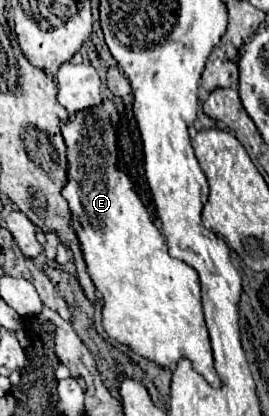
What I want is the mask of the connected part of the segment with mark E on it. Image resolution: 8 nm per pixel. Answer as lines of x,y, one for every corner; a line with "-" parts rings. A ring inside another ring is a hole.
102,100
100,104
74,112
66,122
60,124
62,138
66,142
68,156
68,180
62,188
62,196
70,206
70,226
76,232
88,274
102,296
102,326
110,338
128,344
136,354
156,362
162,368
174,368
182,356
194,362
198,374
218,388
220,378
214,372
214,358
210,352
210,338
204,324
200,282
192,266
176,260
168,254
166,240
154,226
146,206
142,204
132,178
118,168
118,146
116,146
116,122
120,120
116,104

